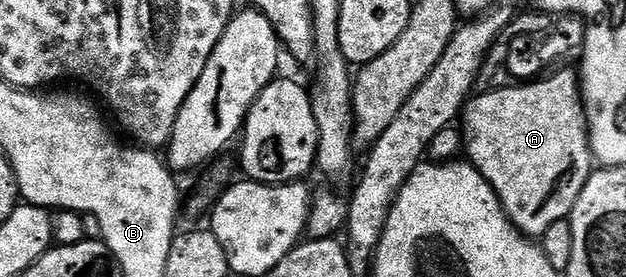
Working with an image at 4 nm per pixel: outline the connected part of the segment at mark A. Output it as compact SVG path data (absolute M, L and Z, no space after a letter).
M571 69L546 77L472 96L461 114L466 160L493 187L507 218L528 239L541 239L553 223L570 218L593 172L580 78Z

